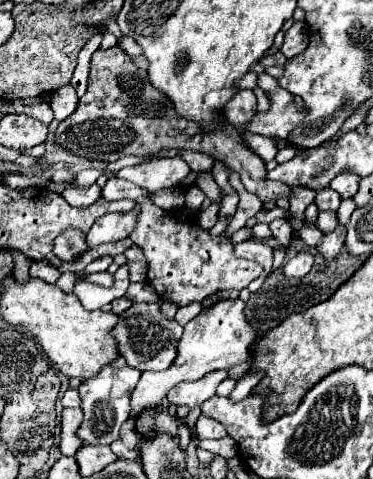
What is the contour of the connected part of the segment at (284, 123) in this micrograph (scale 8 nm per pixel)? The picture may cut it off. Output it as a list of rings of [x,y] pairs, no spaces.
[[[267,73],[257,75],[257,85],[271,99],[271,109],[267,113],[255,113],[247,125],[247,131],[285,139],[301,123],[305,111],[297,111],[293,95],[281,89]]]

